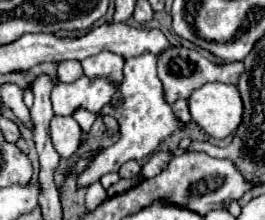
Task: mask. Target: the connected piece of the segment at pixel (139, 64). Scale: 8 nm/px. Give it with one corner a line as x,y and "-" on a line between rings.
144,53
132,59
126,59
124,63
124,81
120,85
120,93
124,97
122,107
110,107
109,104
101,109
99,113
90,113
84,109
76,110
72,117
78,122
84,132
88,132
95,120
104,115
111,115
118,119
120,123
120,141
116,145
110,147
110,151
102,151
98,157
94,157
94,161
88,165
88,169
78,177
76,187
90,187
92,183
100,181
102,175
110,173
110,171
118,171
120,165
124,165
130,159
140,161
146,155
152,155
158,147
158,143
168,137
170,133
178,131
180,127
184,127
172,113
172,107
164,101
164,93
162,93
162,83
156,75
156,55
152,53

